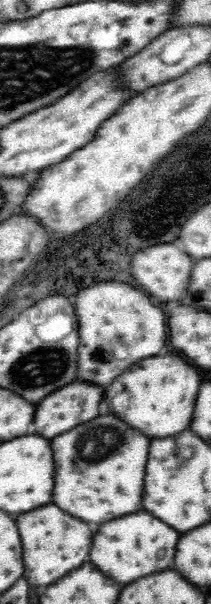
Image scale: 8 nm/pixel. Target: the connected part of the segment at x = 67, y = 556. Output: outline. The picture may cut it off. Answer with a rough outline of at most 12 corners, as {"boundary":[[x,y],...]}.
{"boundary":[[54,504],[20,514],[24,576],[52,584],[88,560],[90,526]]}

